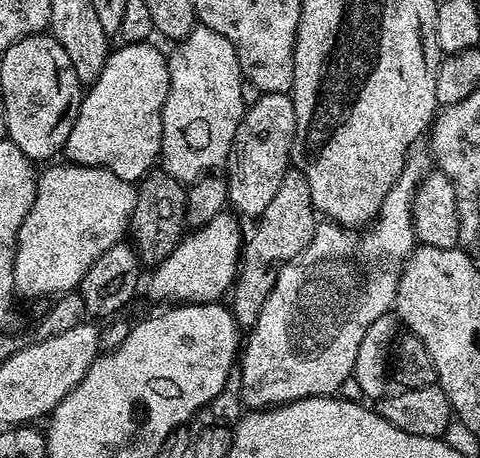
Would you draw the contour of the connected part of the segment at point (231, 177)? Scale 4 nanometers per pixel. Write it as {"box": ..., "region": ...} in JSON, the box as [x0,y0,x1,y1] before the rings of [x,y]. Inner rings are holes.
{"box":[225,91,295,220],"region":[[[282,91],[260,94],[244,110],[243,120],[241,125],[237,125],[237,137],[225,164],[227,202],[232,208],[236,207],[234,210],[244,220],[258,220],[265,213],[265,205],[273,201],[281,185],[281,177],[285,177],[289,170],[294,136],[295,110],[290,94]]]}

